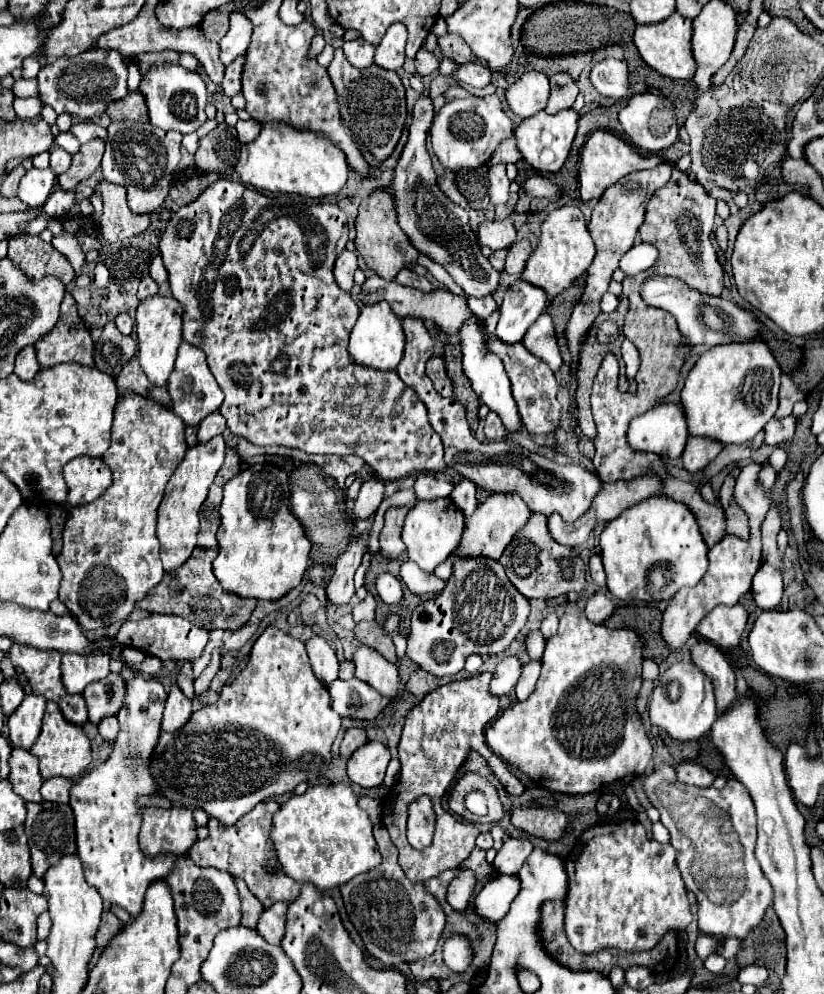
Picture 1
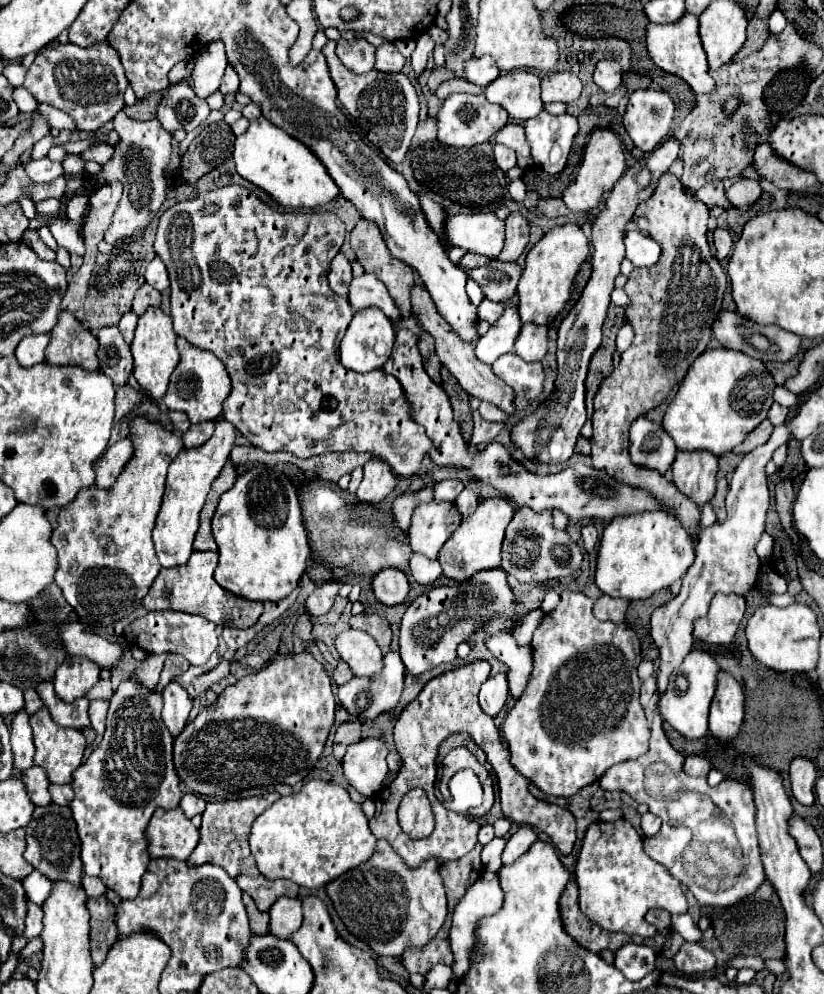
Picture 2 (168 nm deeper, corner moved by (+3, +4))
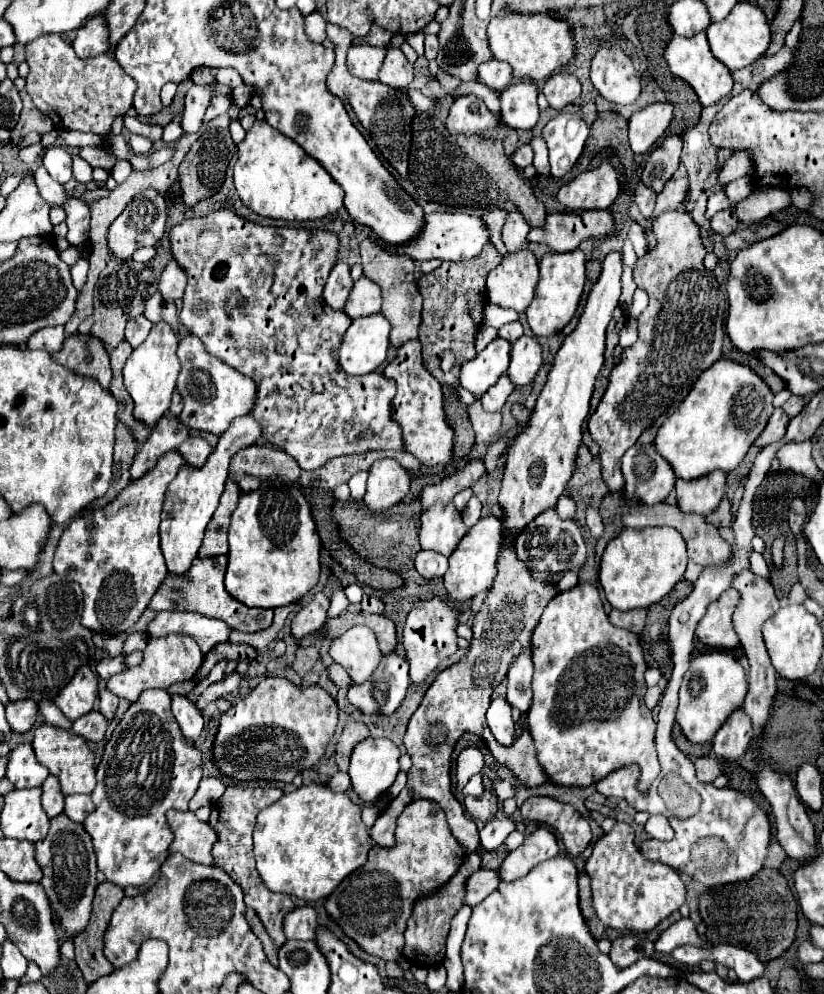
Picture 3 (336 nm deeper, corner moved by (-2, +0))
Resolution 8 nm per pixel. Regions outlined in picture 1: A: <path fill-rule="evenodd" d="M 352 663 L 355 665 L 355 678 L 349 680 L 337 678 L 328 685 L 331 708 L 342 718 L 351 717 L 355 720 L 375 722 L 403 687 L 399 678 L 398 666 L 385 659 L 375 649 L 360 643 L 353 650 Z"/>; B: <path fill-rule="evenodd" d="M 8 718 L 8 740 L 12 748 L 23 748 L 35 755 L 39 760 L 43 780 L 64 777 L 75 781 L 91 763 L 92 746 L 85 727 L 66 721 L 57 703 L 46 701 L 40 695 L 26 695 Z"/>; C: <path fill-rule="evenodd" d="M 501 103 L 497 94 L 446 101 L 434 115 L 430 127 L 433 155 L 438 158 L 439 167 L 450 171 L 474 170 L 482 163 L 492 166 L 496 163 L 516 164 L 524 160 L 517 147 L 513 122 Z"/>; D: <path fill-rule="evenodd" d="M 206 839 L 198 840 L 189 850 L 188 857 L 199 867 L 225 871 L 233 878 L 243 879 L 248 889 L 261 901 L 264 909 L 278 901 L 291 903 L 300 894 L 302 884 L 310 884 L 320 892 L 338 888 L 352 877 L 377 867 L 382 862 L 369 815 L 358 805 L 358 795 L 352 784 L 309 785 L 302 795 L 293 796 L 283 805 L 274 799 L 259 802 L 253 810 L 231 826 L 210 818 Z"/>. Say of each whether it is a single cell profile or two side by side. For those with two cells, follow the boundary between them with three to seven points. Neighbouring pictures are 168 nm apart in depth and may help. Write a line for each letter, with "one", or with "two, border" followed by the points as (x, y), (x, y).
A: two, border (355, 677), (369, 684), (384, 696), (392, 698)
B: two, border (47, 701), (41, 718), (39, 734), (30, 750)
C: two, border (513, 134), (511, 133), (494, 149), (488, 162)
D: two, border (280, 805), (272, 816), (268, 839), (281, 869), (301, 884)

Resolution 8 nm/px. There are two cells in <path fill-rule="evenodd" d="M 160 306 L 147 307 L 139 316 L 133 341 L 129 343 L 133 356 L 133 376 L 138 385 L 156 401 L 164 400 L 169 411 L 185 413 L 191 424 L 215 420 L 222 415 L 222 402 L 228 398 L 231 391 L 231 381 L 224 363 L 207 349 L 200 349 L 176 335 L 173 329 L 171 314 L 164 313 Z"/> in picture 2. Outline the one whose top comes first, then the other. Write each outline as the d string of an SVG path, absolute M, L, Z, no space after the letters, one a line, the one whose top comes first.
M147 307L144 314L139 316L133 341L129 343L133 356L133 376L138 385L156 401L164 398L170 376L180 360L177 349L178 335L173 329L173 319L171 314L164 313L160 308Z
M177 338L179 363L170 376L169 385L164 395L164 403L169 411L185 413L191 424L215 420L222 415L222 402L228 398L231 391L231 381L224 363L207 349L200 349L186 341Z

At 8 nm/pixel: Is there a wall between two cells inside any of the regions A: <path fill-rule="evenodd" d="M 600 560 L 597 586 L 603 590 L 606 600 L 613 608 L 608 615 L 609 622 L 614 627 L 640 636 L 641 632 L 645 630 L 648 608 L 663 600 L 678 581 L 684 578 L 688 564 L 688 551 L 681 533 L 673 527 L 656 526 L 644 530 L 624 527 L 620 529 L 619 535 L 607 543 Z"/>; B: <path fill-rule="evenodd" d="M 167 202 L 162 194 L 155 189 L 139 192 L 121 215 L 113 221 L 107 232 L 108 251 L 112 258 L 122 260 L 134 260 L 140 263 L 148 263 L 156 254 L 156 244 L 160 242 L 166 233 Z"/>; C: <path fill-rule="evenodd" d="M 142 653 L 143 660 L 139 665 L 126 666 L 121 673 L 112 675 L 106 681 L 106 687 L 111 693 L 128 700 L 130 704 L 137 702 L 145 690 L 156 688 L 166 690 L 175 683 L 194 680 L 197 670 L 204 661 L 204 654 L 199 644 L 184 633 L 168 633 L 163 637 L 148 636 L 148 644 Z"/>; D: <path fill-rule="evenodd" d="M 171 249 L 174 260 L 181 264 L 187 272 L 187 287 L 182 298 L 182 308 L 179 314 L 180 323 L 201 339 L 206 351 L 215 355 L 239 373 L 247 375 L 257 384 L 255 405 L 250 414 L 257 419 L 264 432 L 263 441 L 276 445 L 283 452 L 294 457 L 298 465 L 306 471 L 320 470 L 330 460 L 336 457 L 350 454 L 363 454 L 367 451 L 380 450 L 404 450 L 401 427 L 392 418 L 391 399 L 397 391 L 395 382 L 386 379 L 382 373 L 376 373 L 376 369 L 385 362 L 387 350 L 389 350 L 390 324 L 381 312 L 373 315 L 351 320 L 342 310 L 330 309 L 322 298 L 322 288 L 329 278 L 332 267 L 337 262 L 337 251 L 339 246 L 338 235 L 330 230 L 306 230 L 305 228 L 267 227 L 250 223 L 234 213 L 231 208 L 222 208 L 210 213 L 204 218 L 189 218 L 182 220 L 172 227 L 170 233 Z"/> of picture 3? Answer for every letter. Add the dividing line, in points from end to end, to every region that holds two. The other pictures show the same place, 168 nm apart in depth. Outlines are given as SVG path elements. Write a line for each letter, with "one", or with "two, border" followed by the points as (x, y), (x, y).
A: two, border (647, 608), (630, 608), (613, 609)
B: two, border (155, 246), (152, 244), (141, 246), (132, 255), (131, 259)
C: one
D: two, border (352, 320), (337, 348), (336, 363), (346, 373), (352, 375), (374, 372)

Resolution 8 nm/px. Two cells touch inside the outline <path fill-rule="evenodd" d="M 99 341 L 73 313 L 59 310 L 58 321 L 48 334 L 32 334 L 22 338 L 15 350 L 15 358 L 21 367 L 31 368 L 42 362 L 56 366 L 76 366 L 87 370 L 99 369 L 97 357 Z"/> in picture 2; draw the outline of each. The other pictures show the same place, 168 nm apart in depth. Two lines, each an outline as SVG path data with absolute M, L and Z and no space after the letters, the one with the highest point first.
M59 310L58 321L48 333L50 341L45 349L45 362L56 366L76 366L87 370L99 369L97 357L99 341L73 313Z
M32 334L22 338L15 350L15 358L21 367L31 368L45 362L45 349L49 341L48 334Z

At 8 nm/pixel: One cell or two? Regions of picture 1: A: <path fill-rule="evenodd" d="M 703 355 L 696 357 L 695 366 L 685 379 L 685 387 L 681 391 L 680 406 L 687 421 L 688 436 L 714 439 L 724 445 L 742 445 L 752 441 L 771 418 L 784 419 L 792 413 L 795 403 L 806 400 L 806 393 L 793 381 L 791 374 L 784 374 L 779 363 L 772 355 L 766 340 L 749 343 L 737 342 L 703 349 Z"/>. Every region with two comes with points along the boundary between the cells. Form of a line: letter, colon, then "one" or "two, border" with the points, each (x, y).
A: two, border (783, 373), (780, 377), (774, 417)

